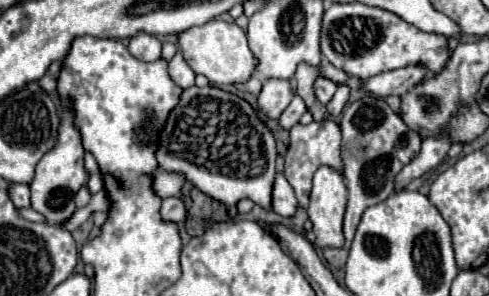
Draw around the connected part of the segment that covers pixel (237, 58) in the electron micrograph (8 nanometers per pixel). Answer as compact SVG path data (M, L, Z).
M221 19L207 21L201 27L191 27L187 31L181 31L177 35L177 43L187 65L195 73L205 75L211 85L231 85L247 81L255 69L255 57L247 47L245 31L235 23L227 23Z

